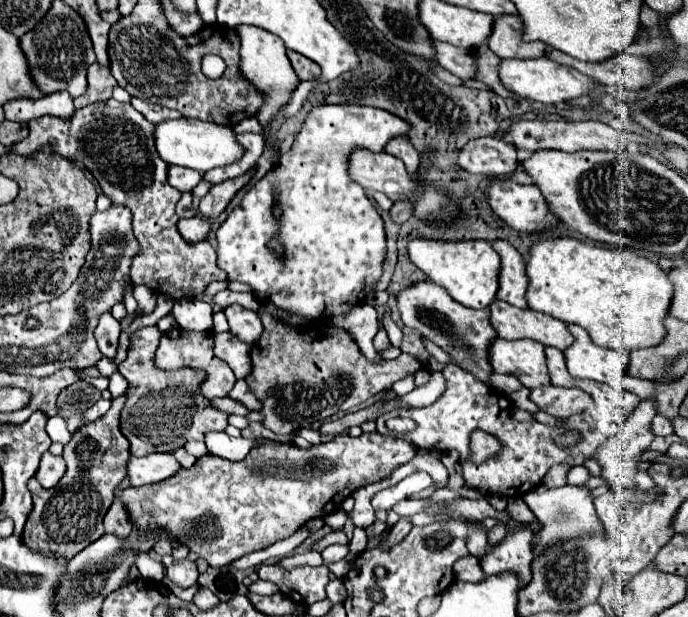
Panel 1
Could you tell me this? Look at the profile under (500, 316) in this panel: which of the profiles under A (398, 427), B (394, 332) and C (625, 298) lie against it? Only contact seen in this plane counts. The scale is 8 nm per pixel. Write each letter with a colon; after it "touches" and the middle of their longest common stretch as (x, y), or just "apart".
A: apart
B: apart
C: touches (546, 314)

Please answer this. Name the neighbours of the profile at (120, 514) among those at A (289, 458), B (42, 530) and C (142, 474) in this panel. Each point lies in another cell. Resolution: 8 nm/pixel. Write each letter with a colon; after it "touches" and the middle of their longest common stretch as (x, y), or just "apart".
A: touches (126, 511)
B: touches (104, 516)
C: apart

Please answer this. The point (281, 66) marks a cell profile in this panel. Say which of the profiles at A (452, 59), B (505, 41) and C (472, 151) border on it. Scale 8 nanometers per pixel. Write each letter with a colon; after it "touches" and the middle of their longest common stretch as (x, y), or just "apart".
A: apart
B: apart
C: apart

